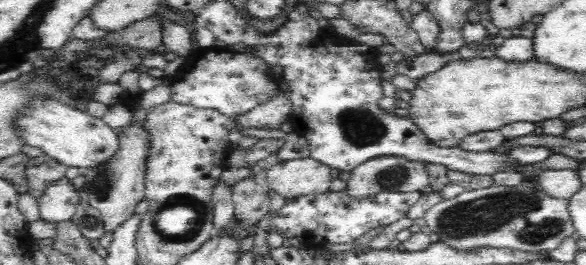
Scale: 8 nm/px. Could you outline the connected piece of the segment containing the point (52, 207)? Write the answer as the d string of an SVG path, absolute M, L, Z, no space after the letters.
M62 177L52 183L38 200L39 220L56 224L70 220L80 201L79 192L70 179Z

